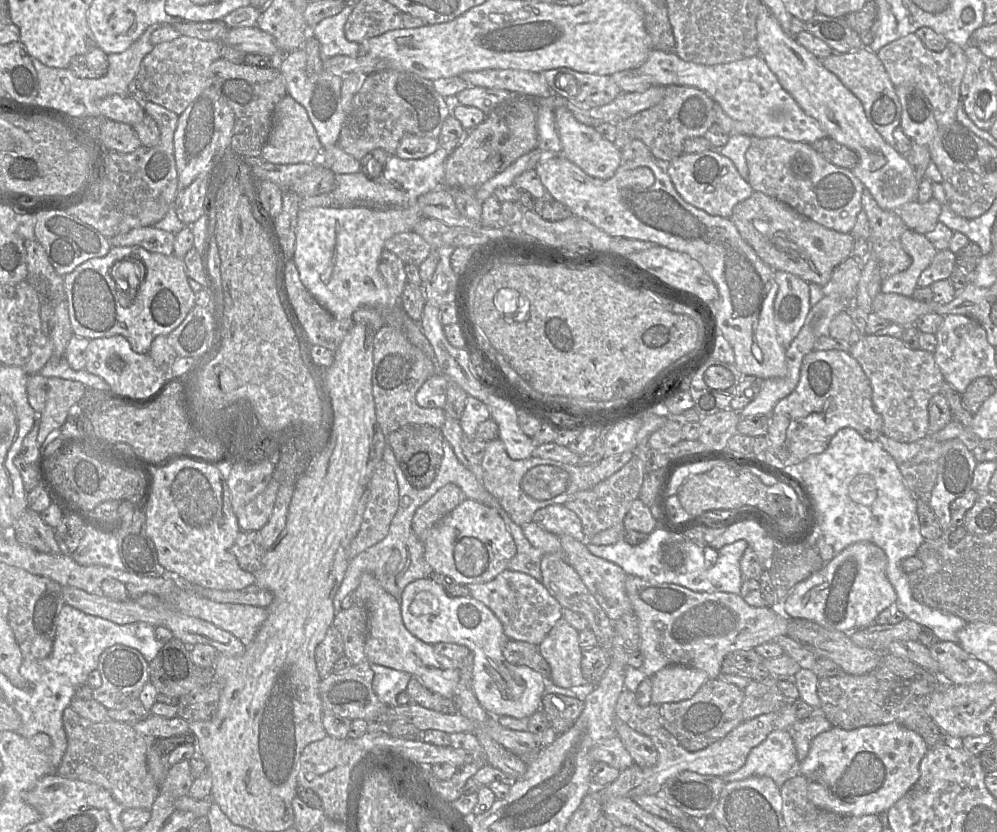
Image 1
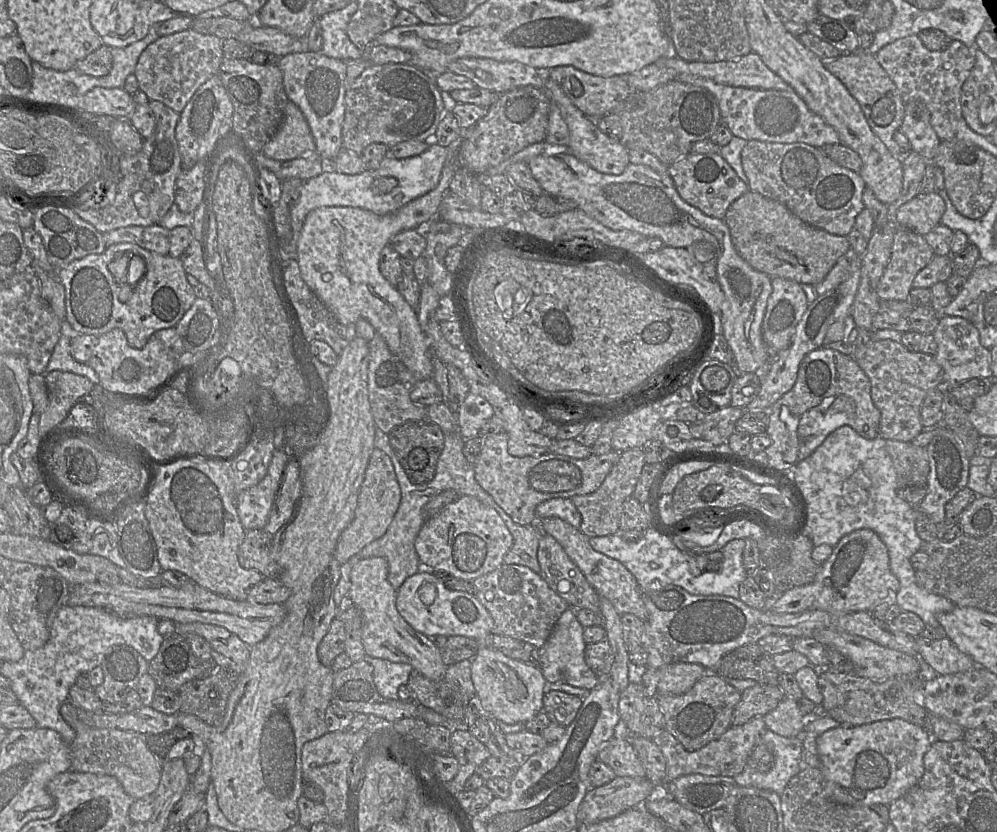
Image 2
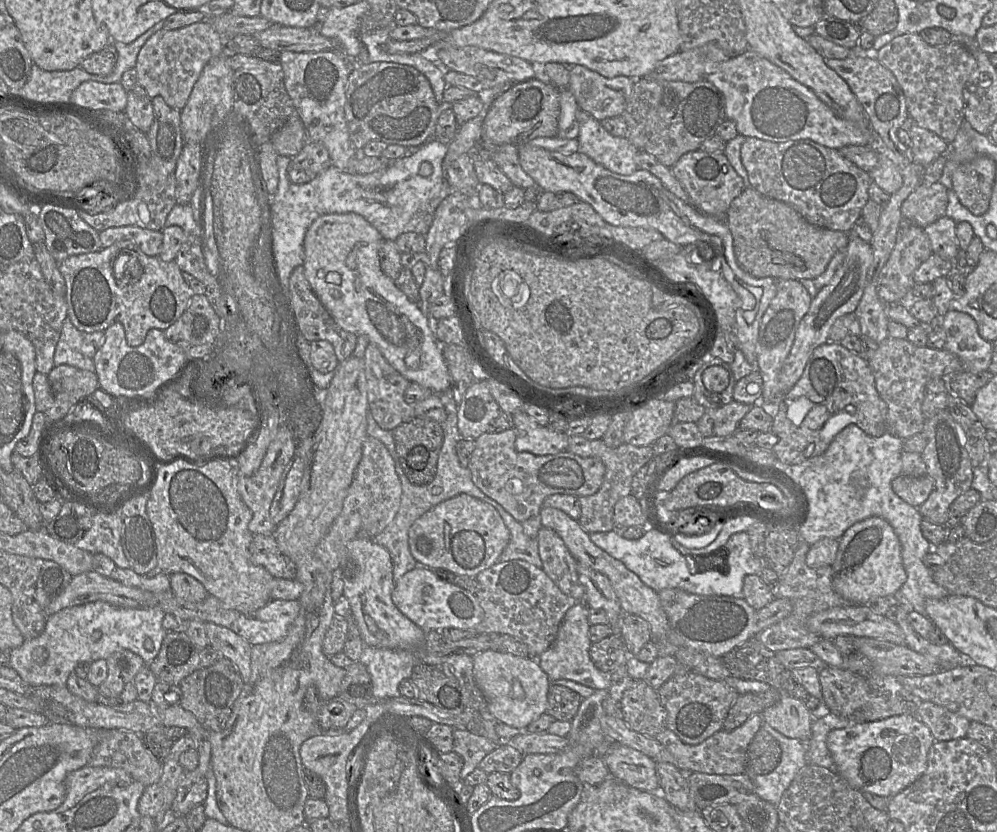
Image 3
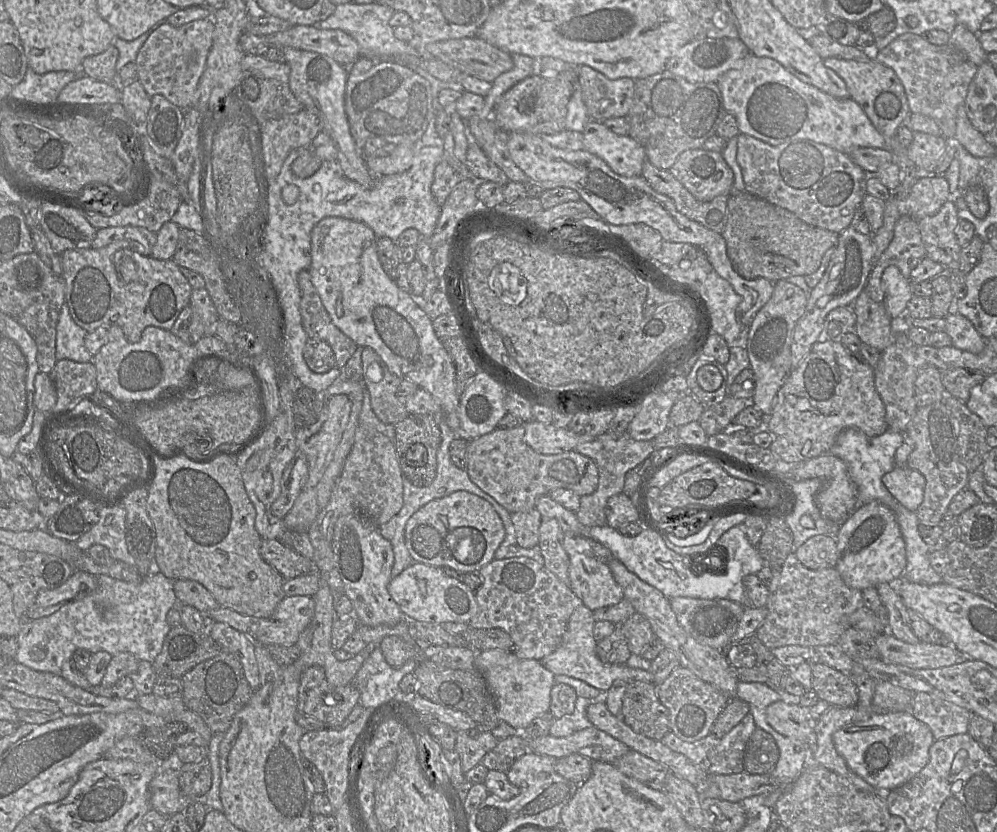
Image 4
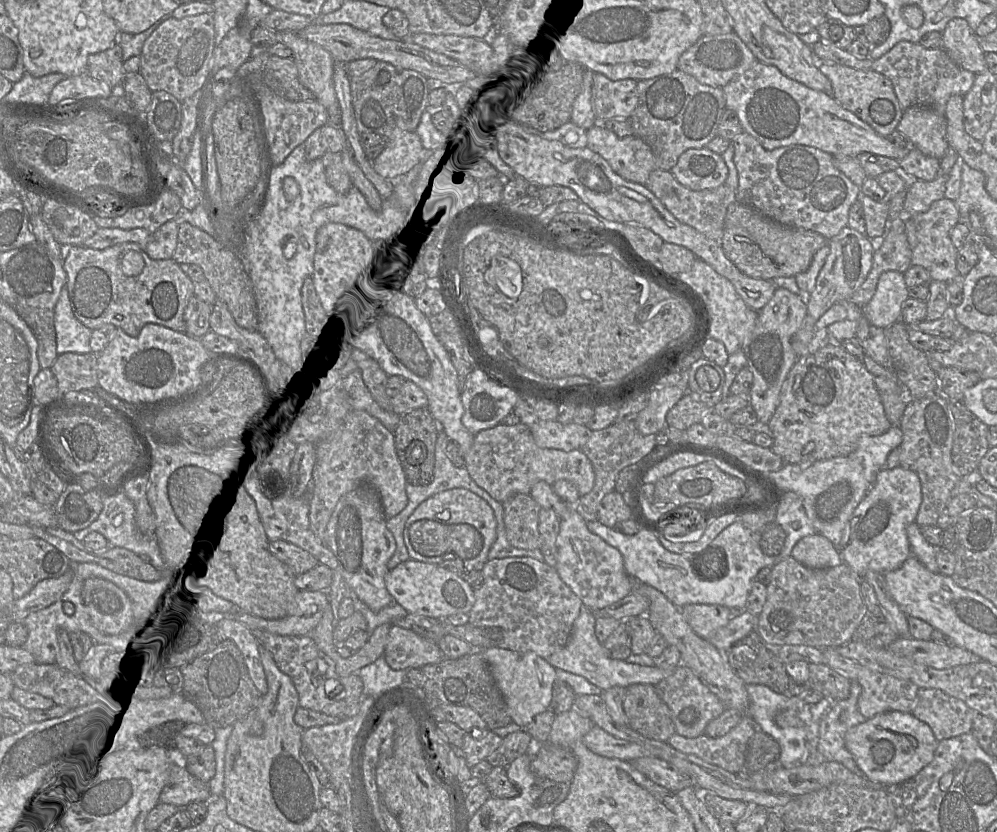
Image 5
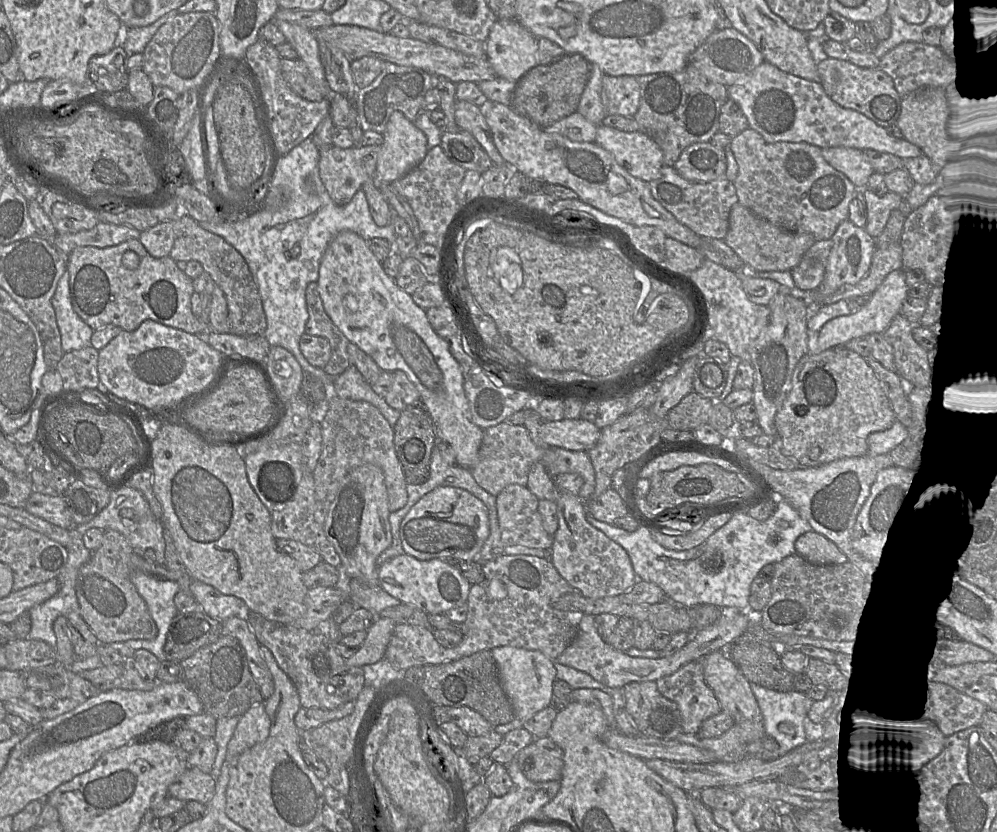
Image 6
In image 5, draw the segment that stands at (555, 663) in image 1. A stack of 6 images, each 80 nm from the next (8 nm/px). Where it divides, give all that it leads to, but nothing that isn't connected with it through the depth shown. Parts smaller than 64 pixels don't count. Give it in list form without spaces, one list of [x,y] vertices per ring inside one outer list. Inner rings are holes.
[[[584,605],[579,616],[574,621],[569,640],[559,651],[556,651],[545,659],[555,669],[559,668],[566,672],[582,676],[593,685],[606,691],[612,687],[620,686],[627,688],[632,684],[657,685],[658,682],[671,675],[675,669],[662,669],[657,666],[642,666],[610,658],[595,635],[595,614]]]

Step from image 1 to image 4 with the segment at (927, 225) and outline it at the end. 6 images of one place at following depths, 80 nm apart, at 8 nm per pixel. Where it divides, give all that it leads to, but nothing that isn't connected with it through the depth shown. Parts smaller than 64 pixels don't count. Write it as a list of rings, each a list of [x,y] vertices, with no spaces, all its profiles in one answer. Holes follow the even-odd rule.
[[[923,174],[913,184],[908,196],[898,199],[899,212],[919,220],[935,215],[950,198],[949,184],[944,176]]]

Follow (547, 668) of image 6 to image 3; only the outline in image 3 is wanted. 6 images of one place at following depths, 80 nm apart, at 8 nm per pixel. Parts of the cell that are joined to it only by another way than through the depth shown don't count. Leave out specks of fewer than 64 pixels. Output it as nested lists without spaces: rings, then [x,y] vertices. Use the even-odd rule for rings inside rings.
[[[485,650],[473,656],[473,678],[486,700],[488,710],[499,722],[525,729],[547,712],[547,692],[551,681],[537,659]]]

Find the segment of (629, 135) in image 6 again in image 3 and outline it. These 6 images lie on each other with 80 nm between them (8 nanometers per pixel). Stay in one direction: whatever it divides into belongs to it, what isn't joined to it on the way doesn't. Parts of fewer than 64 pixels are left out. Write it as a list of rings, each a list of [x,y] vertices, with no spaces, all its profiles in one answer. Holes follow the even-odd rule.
[[[580,109],[576,113],[576,118],[580,127],[577,137],[579,152],[586,154],[596,163],[620,175],[631,175],[638,169],[635,156],[639,150],[627,138],[611,135],[600,121]]]

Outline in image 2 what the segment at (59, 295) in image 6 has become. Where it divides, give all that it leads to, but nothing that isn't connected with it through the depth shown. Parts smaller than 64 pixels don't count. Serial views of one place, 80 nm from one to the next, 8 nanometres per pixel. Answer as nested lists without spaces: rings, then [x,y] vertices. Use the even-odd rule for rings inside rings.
[[[66,319],[63,320],[61,323],[61,336],[46,367],[45,375],[52,371],[60,370],[85,376],[94,385],[99,384],[100,380],[95,370],[87,363],[76,361],[72,356],[71,338],[75,333],[69,322]]]

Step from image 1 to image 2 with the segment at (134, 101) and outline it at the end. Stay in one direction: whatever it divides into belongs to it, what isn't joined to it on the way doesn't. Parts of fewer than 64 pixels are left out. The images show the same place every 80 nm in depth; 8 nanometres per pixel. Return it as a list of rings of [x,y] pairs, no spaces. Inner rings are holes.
[[[95,87],[84,96],[84,112],[129,120],[135,111],[132,95],[123,88]]]

